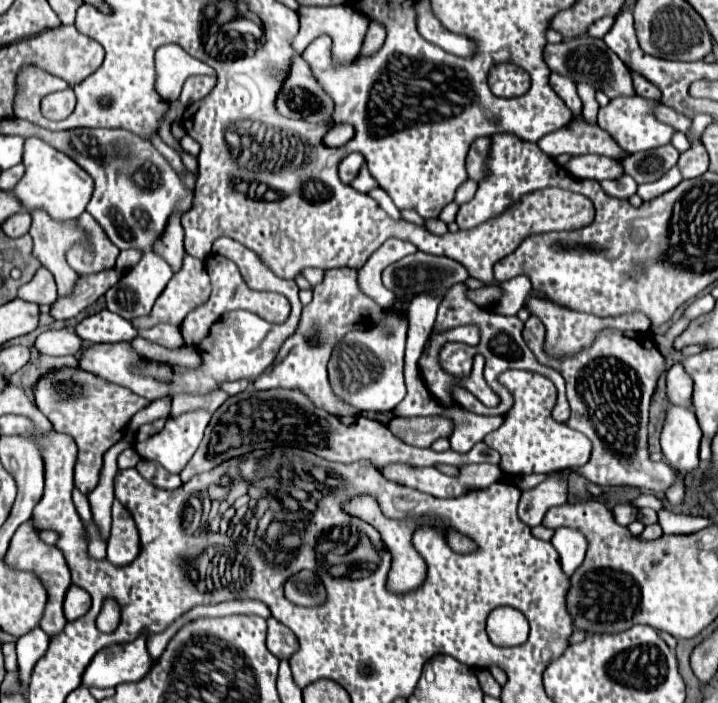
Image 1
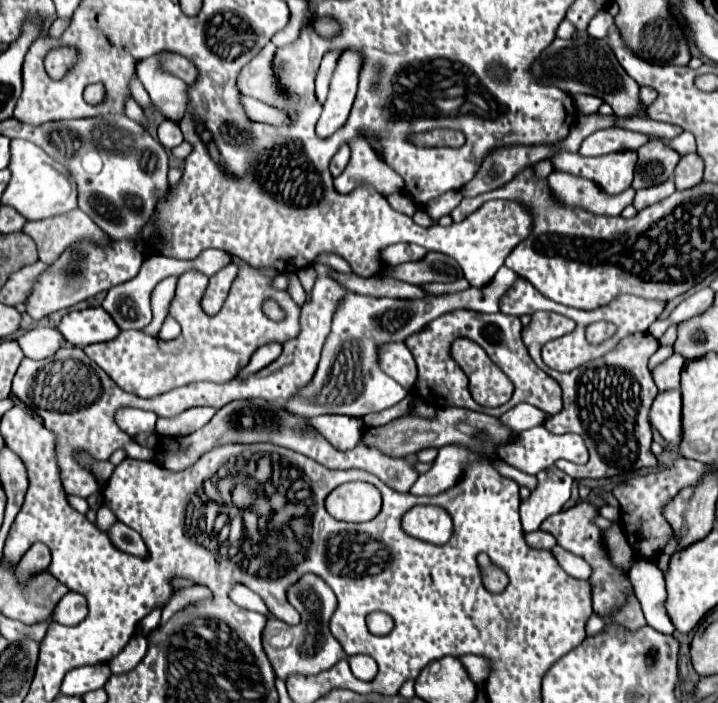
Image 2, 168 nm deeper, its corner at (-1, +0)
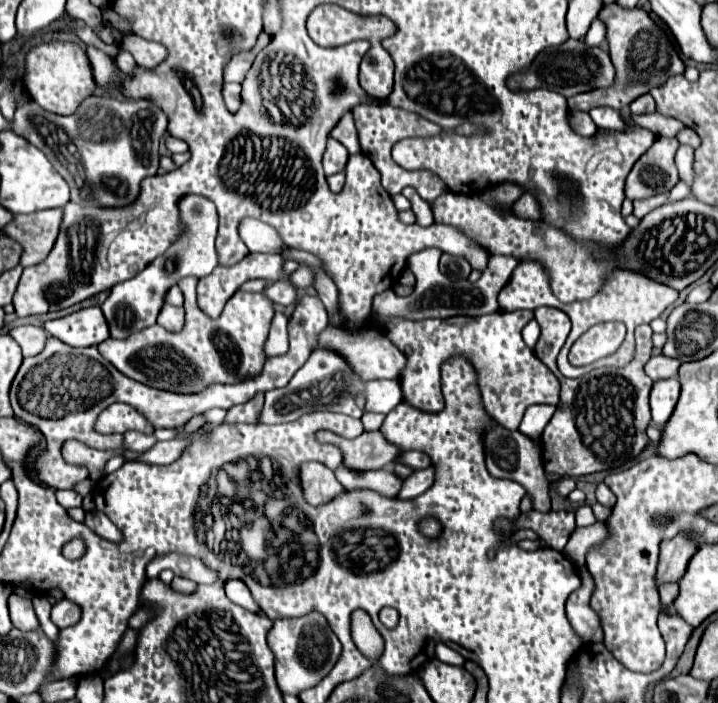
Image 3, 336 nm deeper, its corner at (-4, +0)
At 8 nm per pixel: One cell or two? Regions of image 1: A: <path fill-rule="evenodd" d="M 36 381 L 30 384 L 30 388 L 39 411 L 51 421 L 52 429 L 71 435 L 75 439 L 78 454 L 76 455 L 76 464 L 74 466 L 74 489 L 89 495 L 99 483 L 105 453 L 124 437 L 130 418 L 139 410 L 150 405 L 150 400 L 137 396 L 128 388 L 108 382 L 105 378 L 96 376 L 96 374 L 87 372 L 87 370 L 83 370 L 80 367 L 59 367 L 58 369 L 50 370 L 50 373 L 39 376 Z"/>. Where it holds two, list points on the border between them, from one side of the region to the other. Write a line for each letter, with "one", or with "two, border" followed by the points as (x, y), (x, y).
A: one

